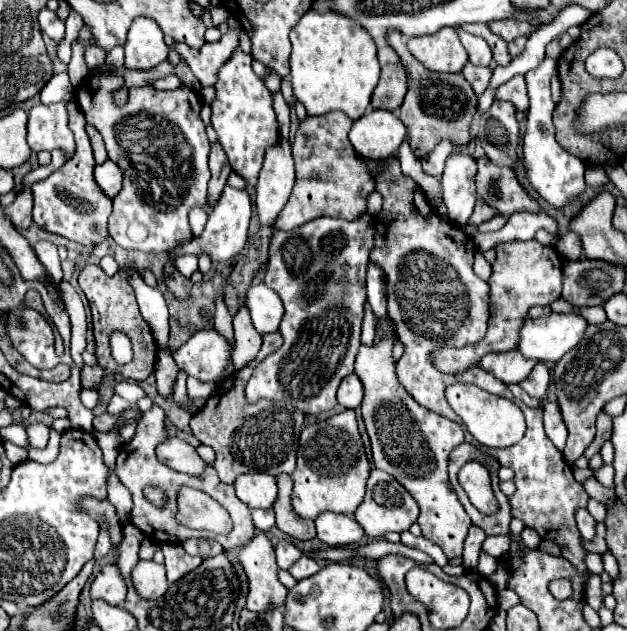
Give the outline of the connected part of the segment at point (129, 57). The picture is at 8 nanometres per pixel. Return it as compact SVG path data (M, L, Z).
M136 18L130 26L126 50L126 68L130 70L148 70L158 66L168 58L168 46L160 26L150 18Z

